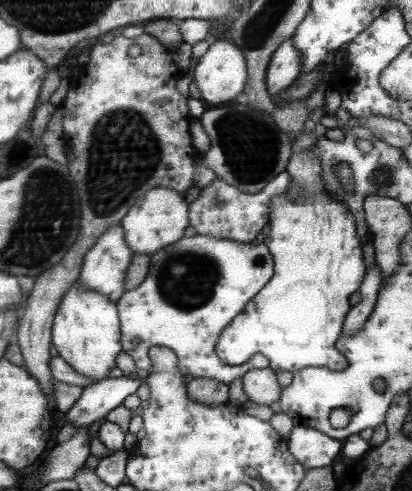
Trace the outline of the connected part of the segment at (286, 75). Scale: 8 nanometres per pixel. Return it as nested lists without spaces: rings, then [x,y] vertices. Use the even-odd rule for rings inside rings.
[[[290,39],[272,53],[266,70],[266,89],[271,97],[290,88],[302,71],[302,57],[300,51]]]

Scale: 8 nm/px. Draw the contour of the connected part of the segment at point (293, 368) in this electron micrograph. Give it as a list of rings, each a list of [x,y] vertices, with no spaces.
[[[305,149],[302,152],[294,153],[288,161],[286,172],[291,176],[291,182],[298,182],[304,188],[304,200],[291,202],[287,199],[286,194],[278,195],[270,199],[270,234],[265,237],[265,246],[269,248],[270,255],[273,256],[273,262],[276,264],[276,269],[273,271],[273,278],[254,299],[250,300],[242,313],[236,315],[232,322],[222,330],[221,340],[218,341],[217,354],[230,366],[240,366],[246,364],[256,353],[262,353],[266,358],[269,358],[269,368],[274,372],[288,371],[291,373],[299,372],[309,367],[324,367],[332,371],[345,370],[349,365],[349,359],[345,357],[337,349],[337,342],[344,332],[345,319],[348,317],[350,310],[350,294],[354,294],[359,290],[364,283],[366,266],[364,266],[364,254],[362,254],[362,244],[360,244],[360,236],[357,234],[357,221],[354,215],[350,213],[348,205],[342,204],[336,199],[332,199],[326,193],[324,181],[322,181],[322,163],[320,157],[314,153],[312,149]]]

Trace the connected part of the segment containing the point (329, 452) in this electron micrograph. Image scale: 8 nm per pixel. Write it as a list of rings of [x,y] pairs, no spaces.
[[[295,426],[289,436],[289,450],[293,453],[294,458],[308,468],[324,468],[335,464],[334,460],[340,456],[342,444],[335,438],[330,438],[323,431],[314,430],[313,427]]]

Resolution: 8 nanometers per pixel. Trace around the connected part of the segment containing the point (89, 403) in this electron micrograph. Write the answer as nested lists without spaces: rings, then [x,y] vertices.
[[[119,374],[86,386],[66,412],[67,422],[76,428],[90,428],[96,420],[106,420],[106,415],[122,405],[126,396],[134,394],[143,381]]]

